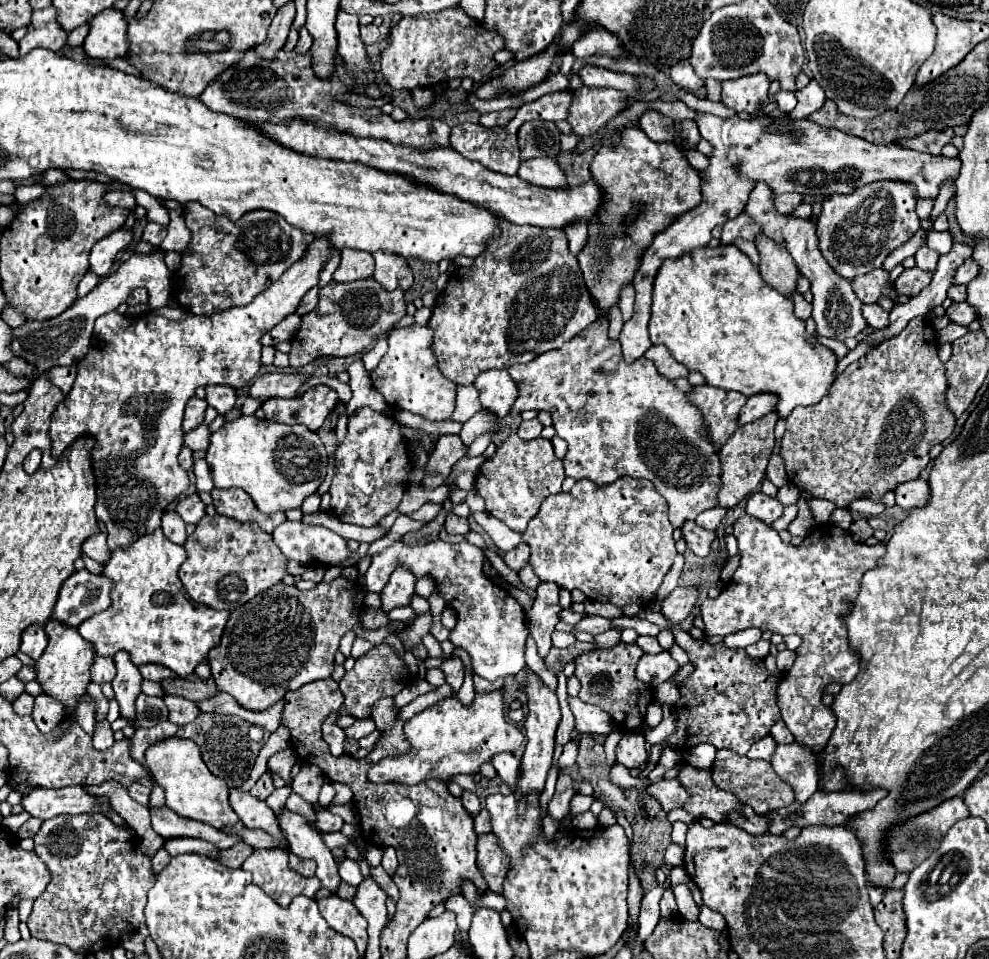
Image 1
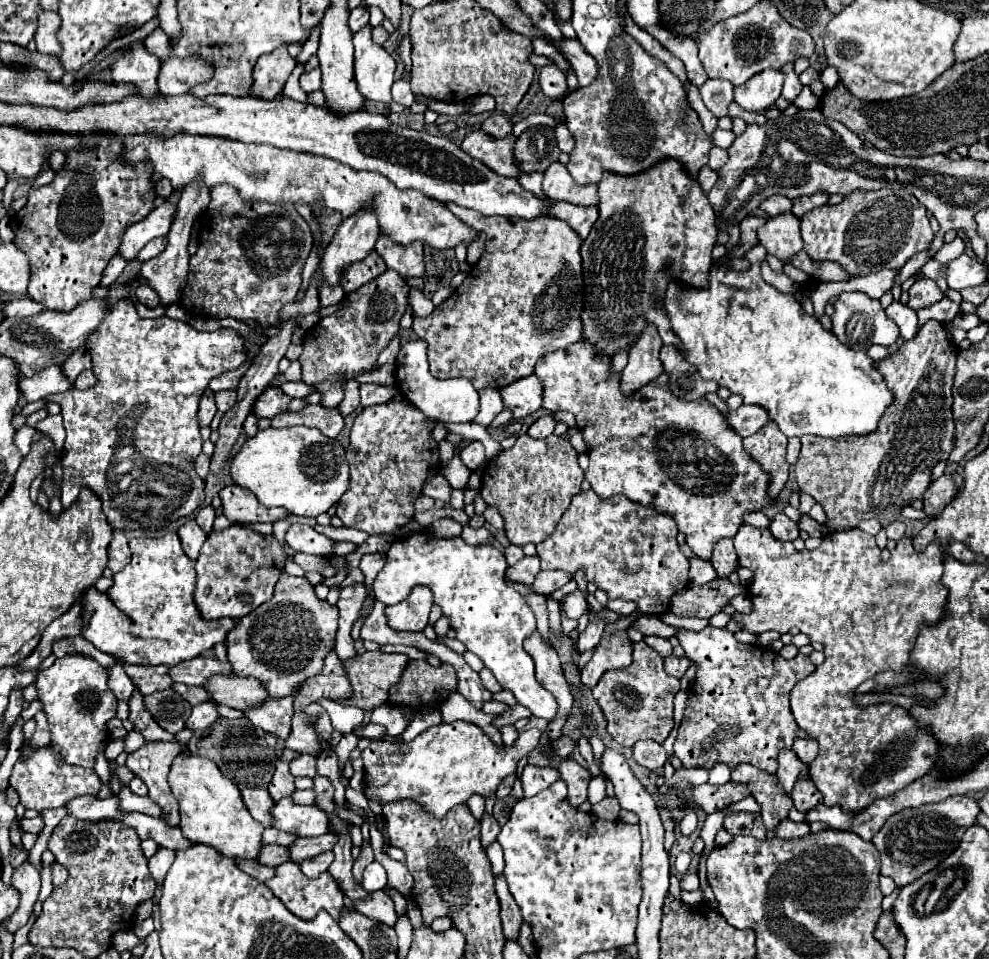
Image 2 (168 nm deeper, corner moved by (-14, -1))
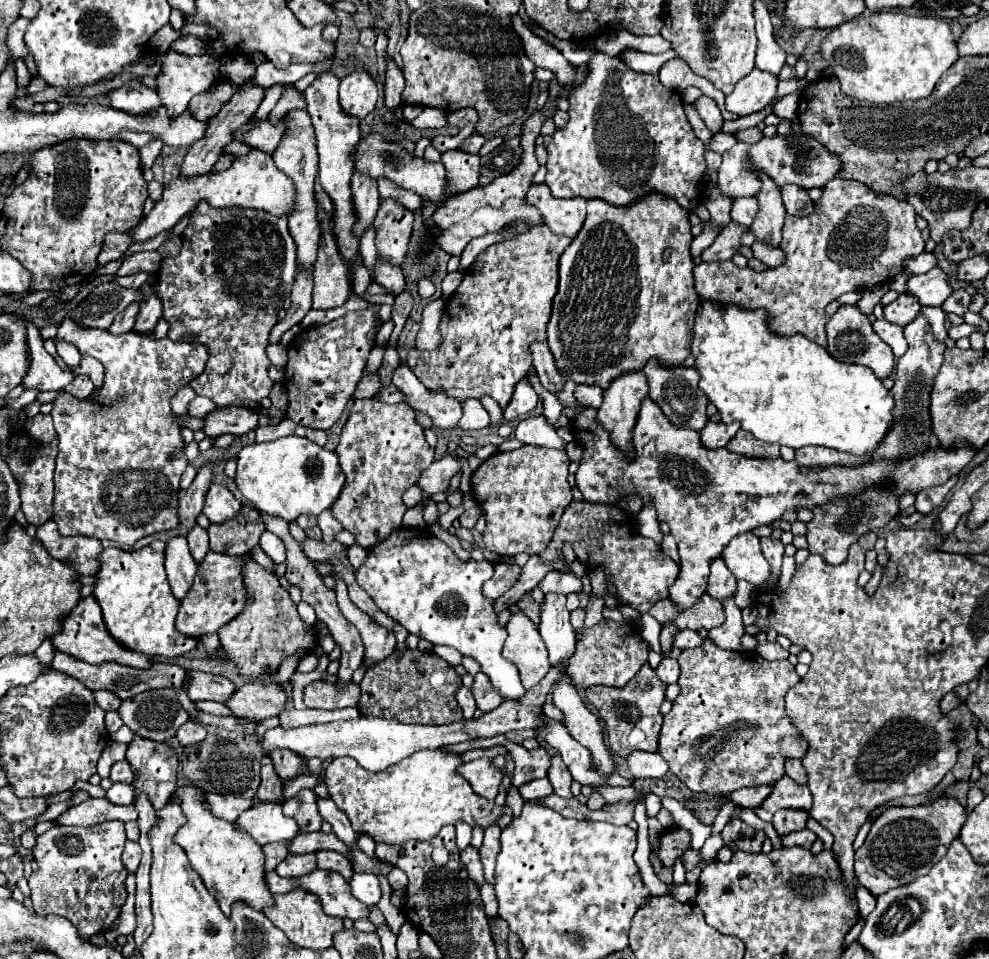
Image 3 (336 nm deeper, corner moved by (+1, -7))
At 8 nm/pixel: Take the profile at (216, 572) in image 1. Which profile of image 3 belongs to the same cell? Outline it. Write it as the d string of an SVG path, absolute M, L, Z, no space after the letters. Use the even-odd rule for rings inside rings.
M208 551L204 561L198 565L190 591L180 603L176 629L190 637L202 637L208 633L216 633L222 625L232 621L244 609L248 601L248 591L244 585L242 569L244 569L242 555L224 555L224 553Z

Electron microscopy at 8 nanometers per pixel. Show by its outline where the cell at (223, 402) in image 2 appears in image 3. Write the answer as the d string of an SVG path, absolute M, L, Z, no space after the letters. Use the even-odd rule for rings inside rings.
M196 397L194 401L192 401L192 407L188 407L188 411L190 411L190 417L206 417L208 413L212 413L216 409L216 405L212 403L212 399L208 399L208 397Z

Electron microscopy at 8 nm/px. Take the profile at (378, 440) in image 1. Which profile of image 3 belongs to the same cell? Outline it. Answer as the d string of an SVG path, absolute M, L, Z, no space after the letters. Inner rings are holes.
M356 399L342 429L336 455L346 475L346 485L330 511L356 537L360 547L370 549L388 539L392 531L402 529L402 515L408 509L402 495L432 465L434 449L426 443L424 429L406 403L388 405L372 399Z

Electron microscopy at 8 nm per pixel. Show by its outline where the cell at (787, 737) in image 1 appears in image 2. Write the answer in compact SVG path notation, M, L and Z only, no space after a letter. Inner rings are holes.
M797 739L793 743L793 751L805 765L809 765L817 757L817 743L811 739Z

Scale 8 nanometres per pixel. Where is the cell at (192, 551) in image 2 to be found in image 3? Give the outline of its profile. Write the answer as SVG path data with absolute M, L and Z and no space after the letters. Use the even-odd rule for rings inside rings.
M176 535L166 543L166 573L174 595L182 599L196 573L196 561L182 535Z

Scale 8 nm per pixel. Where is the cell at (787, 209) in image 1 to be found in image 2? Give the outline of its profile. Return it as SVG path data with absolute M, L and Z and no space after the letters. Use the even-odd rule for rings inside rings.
M775 195L775 197L767 197L767 201L763 201L763 205L759 205L761 211L765 211L769 217L787 213L791 209L791 199L783 197L783 195Z

